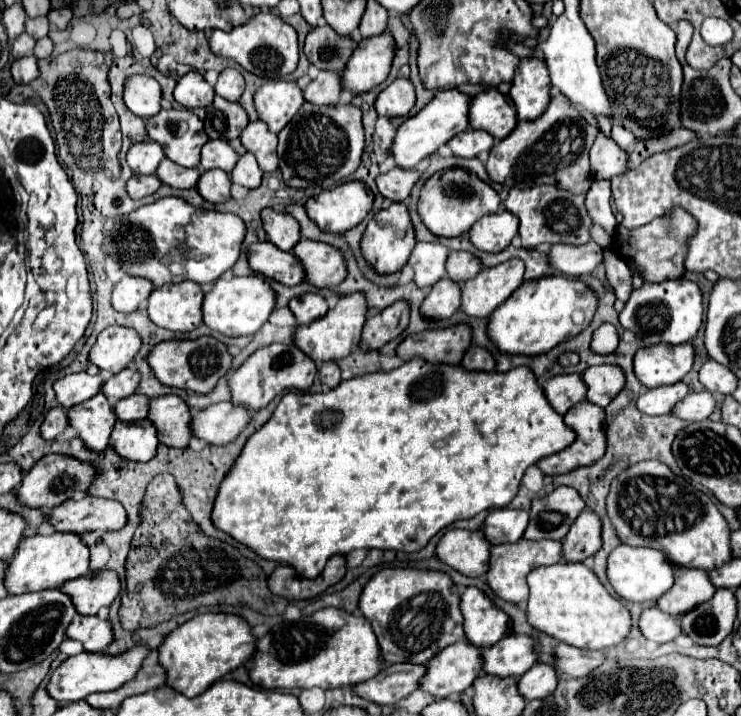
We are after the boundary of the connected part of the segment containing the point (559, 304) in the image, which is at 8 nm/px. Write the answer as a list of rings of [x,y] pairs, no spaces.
[[[563,275],[531,279],[515,289],[503,307],[493,311],[489,317],[489,335],[503,353],[547,353],[551,347],[579,335],[585,327],[589,327],[597,305],[599,297],[595,291],[579,279],[569,279]]]

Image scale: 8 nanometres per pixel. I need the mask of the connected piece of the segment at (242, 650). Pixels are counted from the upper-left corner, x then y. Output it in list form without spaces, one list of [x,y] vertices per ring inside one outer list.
[[[205,613],[205,615],[195,615],[187,623],[179,625],[173,633],[165,637],[165,643],[159,645],[157,651],[159,651],[159,663],[167,669],[167,685],[175,687],[179,693],[187,697],[195,697],[207,691],[215,681],[219,681],[227,673],[251,661],[251,655],[255,655],[257,651],[257,639],[251,633],[251,625],[247,623],[245,617],[233,613]]]

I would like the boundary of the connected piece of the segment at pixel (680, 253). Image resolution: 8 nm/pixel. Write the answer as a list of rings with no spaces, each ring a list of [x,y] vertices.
[[[673,207],[667,215],[661,215],[649,225],[643,225],[639,229],[625,229],[619,227],[619,233],[615,235],[617,241],[617,253],[623,259],[631,259],[641,271],[645,281],[663,281],[663,279],[675,279],[683,277],[687,273],[685,269],[685,255],[689,249],[689,239],[697,231],[697,219],[689,215],[683,207]]]

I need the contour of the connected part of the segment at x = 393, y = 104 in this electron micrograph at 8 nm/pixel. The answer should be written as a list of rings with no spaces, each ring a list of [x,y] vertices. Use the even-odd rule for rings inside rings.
[[[399,77],[395,79],[389,87],[385,87],[377,101],[375,101],[375,109],[379,115],[385,117],[399,117],[399,115],[407,115],[415,105],[415,87],[411,83],[411,79]]]

